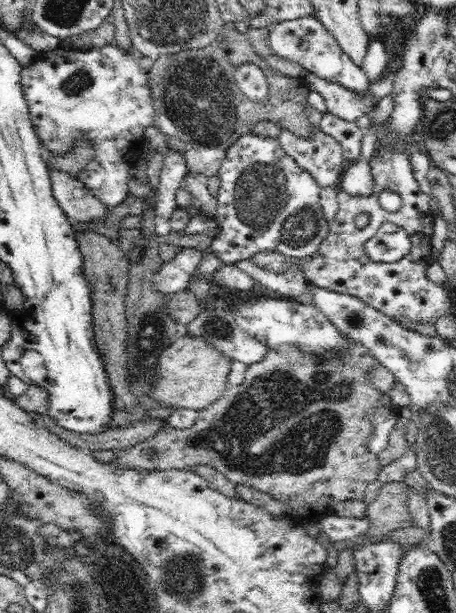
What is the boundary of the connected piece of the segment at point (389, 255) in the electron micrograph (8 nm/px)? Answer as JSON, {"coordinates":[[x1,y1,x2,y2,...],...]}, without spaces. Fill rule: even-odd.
{"coordinates":[[386,222,381,224,378,232,367,240,364,253,369,260,383,263,393,263,403,258,412,247,411,239,403,228]]}

